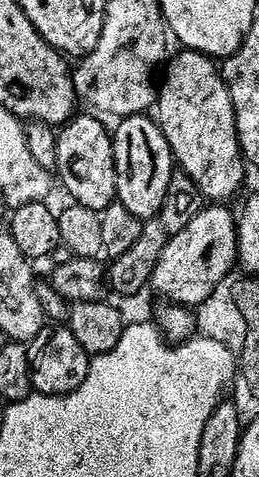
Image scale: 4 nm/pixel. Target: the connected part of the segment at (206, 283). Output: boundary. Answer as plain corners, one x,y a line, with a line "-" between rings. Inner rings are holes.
206,205
202,210
164,245
164,253
160,253
160,261
156,261
156,269
152,269
150,274
149,286
155,287
162,294
163,300
180,303
183,305
197,305
202,303
210,295
219,290
218,282
229,273
235,270
238,258
238,225
235,212
229,211
226,205

